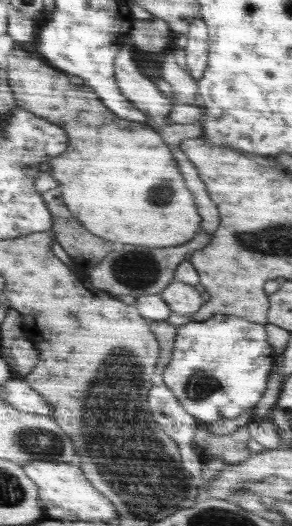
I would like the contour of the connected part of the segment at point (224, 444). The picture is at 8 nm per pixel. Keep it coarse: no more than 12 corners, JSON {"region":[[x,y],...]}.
{"region":[[199,422],[192,439],[202,462],[222,457],[226,465],[254,456],[246,426],[224,436]]}

